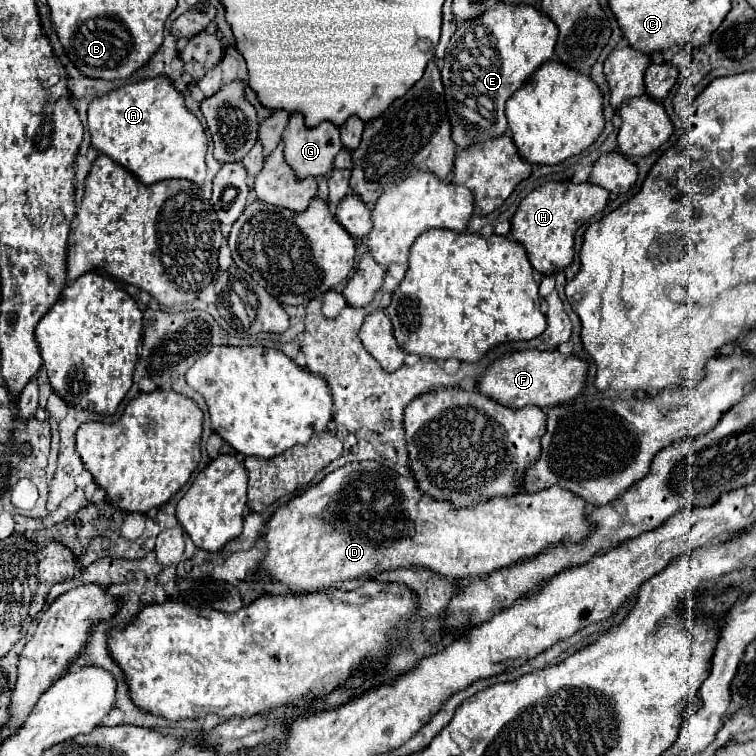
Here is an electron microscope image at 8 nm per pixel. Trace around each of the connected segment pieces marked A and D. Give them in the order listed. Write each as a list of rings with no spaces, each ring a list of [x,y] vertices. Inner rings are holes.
[[[166,77],[146,79],[134,85],[120,87],[118,91],[110,91],[110,95],[102,95],[102,99],[94,99],[88,107],[88,129],[90,129],[90,145],[108,155],[118,165],[126,167],[142,185],[152,185],[164,179],[188,179],[194,183],[202,183],[206,177],[206,133],[200,121],[184,107],[184,97],[174,89],[174,85]]]
[[[348,463],[346,467],[328,473],[320,483],[308,487],[304,493],[292,497],[274,513],[264,533],[268,553],[260,571],[286,585],[292,593],[314,593],[338,587],[342,581],[356,577],[372,579],[378,571],[398,567],[424,567],[456,579],[480,577],[534,557],[548,549],[548,545],[562,543],[566,537],[570,541],[584,539],[592,531],[586,521],[584,507],[584,499],[578,499],[560,487],[536,493],[520,491],[510,497],[492,497],[478,505],[454,507],[450,501],[436,501],[430,495],[420,493],[414,477],[402,477],[382,463]]]

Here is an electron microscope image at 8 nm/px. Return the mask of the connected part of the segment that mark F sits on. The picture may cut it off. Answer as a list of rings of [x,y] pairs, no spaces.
[[[524,349],[508,353],[502,359],[494,361],[482,375],[478,391],[506,407],[536,405],[540,409],[548,409],[578,397],[586,385],[586,373],[588,373],[588,363],[574,355],[562,355],[560,351]]]

